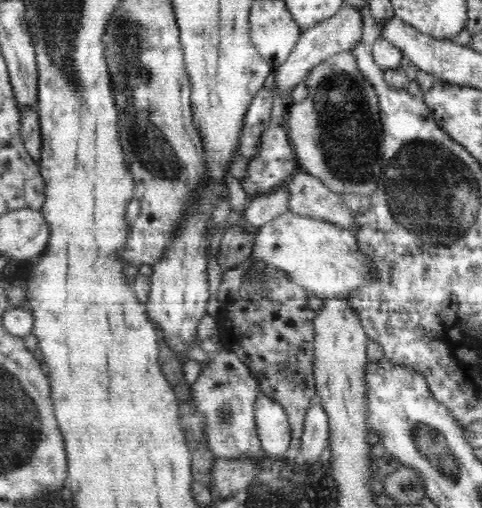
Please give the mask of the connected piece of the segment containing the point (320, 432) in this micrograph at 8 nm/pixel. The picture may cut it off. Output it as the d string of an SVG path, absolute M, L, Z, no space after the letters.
M319 398L312 400L305 415L298 457L310 467L319 462L322 451L329 445L329 419Z

